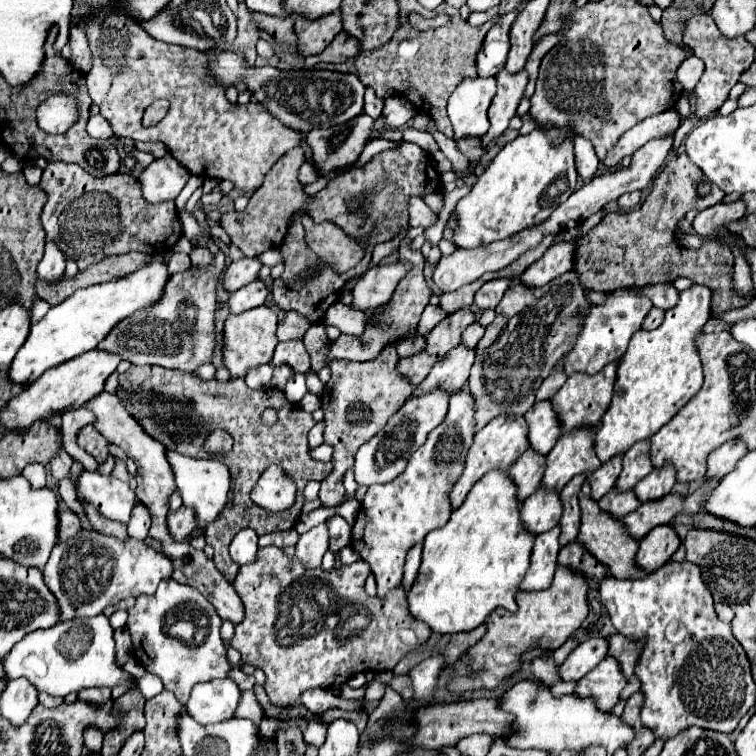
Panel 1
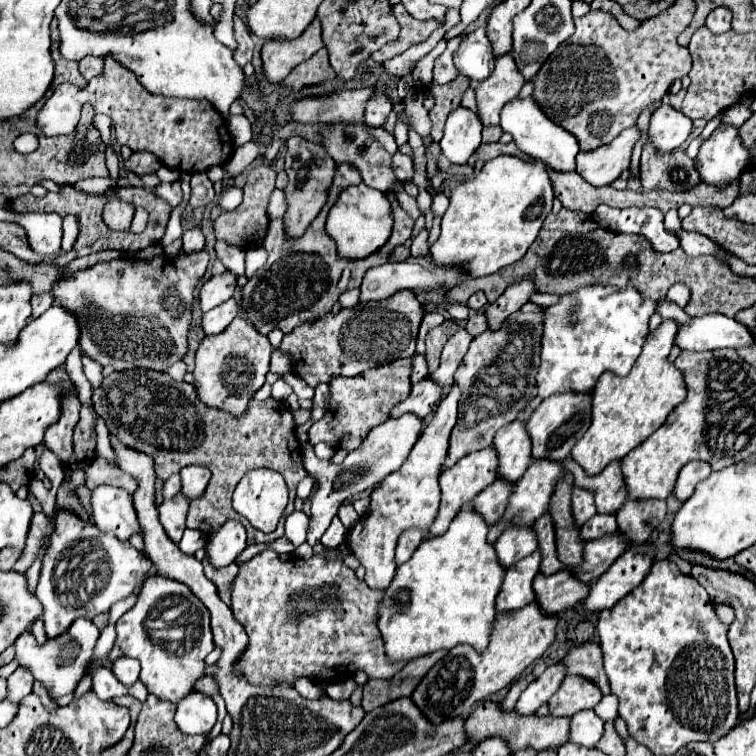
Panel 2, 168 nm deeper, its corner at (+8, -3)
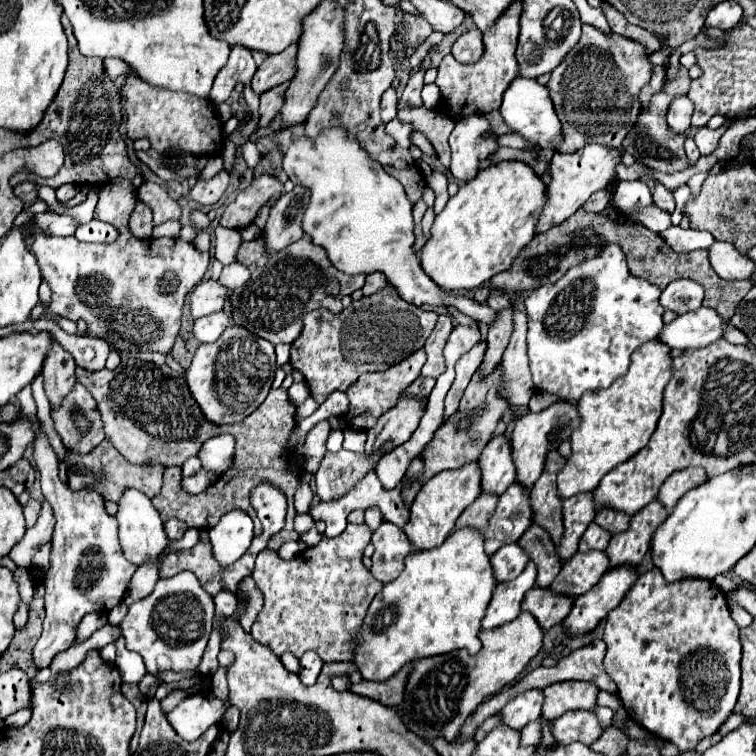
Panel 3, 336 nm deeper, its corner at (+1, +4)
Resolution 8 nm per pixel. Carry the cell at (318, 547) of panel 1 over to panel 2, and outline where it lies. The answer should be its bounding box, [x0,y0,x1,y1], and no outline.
[302,415,422,547]

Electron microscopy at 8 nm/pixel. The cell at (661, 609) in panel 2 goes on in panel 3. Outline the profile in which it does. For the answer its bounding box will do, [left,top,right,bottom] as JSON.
[603,568,741,752]

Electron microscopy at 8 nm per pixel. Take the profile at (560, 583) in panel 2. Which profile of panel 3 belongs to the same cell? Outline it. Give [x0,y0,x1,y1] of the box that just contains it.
[523,588,573,630]

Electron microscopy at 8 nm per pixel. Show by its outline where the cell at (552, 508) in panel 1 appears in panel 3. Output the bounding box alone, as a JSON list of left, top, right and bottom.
[491,542,529,582]

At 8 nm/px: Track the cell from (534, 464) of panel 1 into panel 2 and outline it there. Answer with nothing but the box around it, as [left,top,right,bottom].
[472,479,512,525]

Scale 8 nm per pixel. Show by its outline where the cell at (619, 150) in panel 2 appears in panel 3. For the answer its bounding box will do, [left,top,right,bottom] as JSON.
[537,144,623,232]

